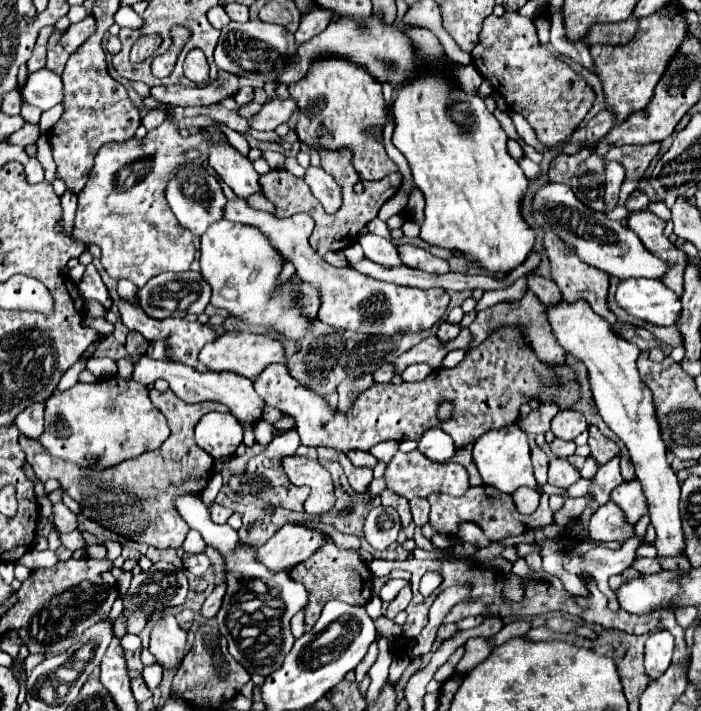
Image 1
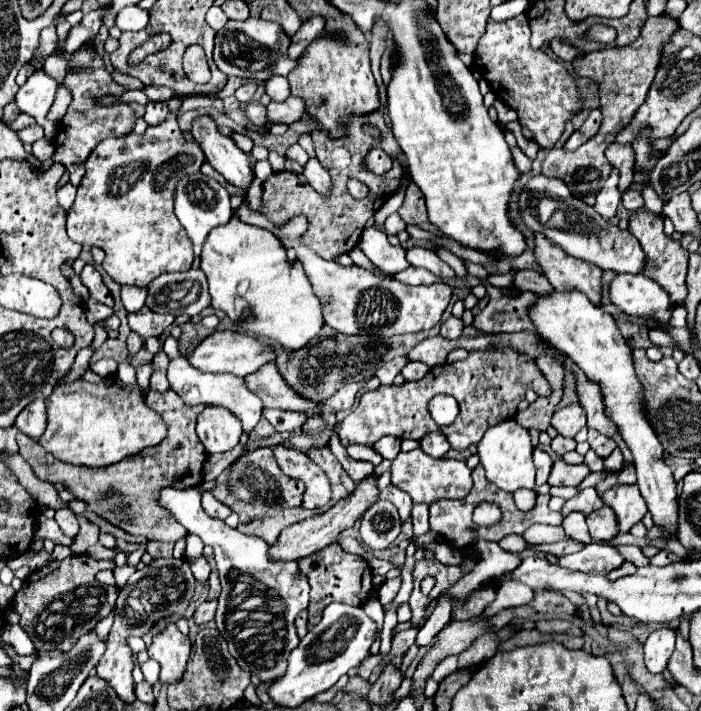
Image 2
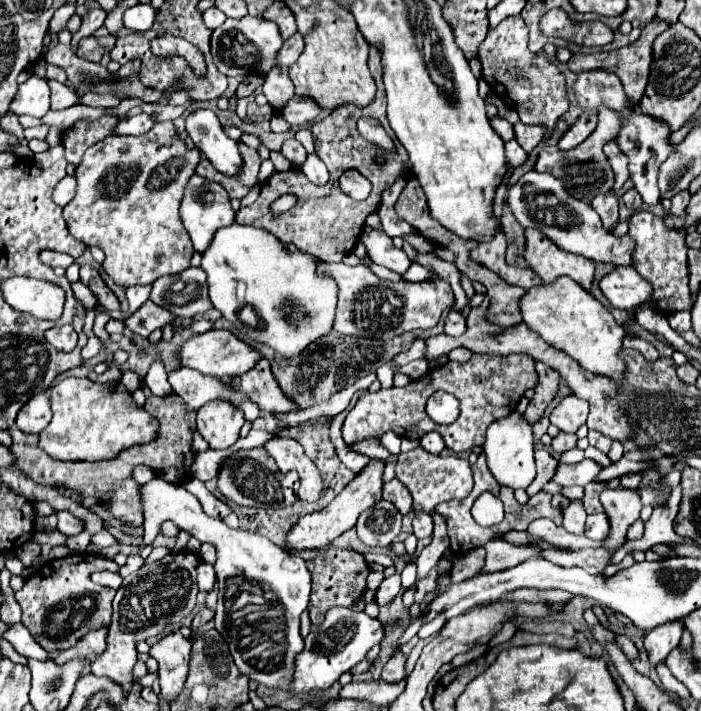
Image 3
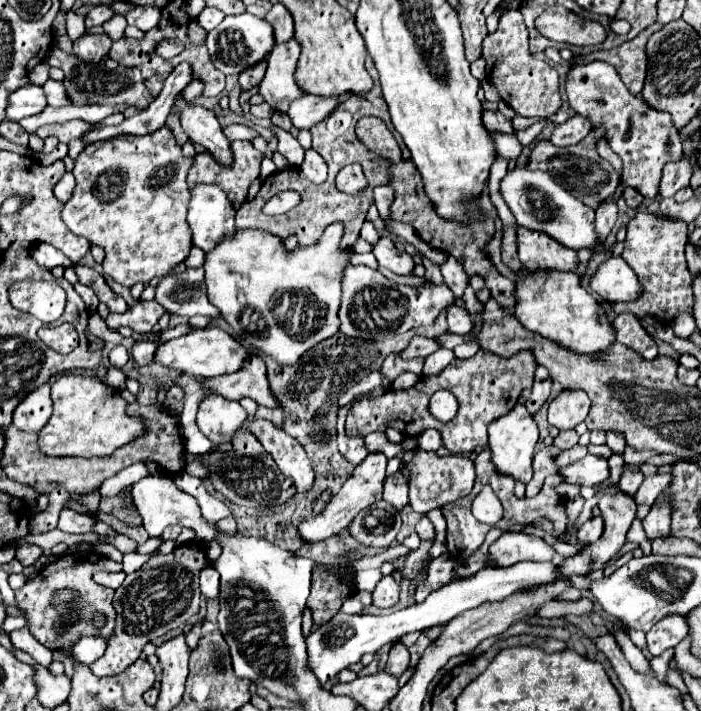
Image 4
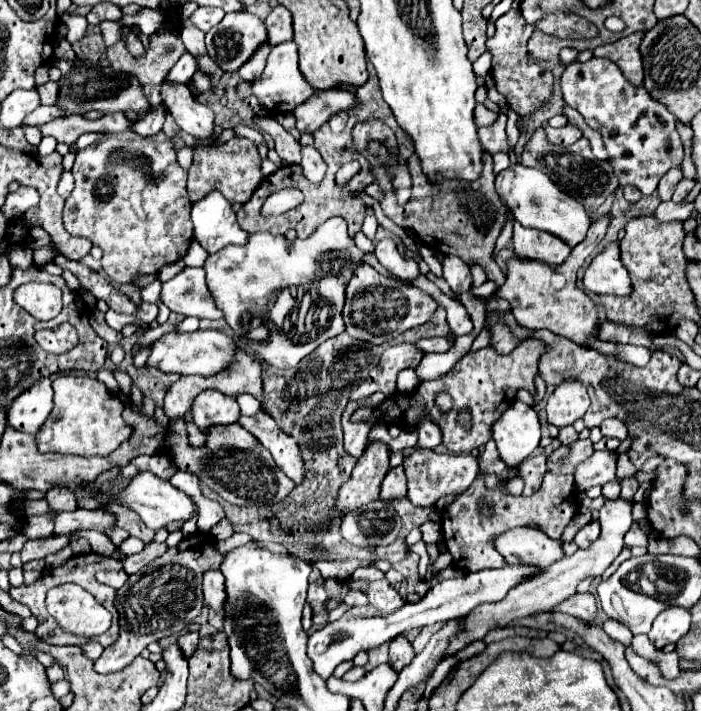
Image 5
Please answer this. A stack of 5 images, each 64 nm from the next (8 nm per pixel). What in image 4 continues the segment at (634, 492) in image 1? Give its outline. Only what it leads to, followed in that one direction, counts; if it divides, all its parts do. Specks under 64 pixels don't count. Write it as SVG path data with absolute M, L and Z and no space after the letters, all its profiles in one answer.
M618 490L614 494L604 494L598 502L604 518L604 536L592 546L582 548L582 552L570 560L566 560L560 570L562 572L582 572L588 574L590 566L602 568L612 556L620 552L626 542L626 532L636 518L636 502L634 496Z

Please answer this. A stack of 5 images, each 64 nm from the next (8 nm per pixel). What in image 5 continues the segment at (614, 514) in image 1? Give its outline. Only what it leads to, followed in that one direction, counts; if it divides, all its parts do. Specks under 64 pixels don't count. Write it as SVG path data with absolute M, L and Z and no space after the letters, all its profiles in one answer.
M592 520L588 522L574 538L574 542L580 546L580 548L586 548L588 544L592 544L596 538L600 536L600 522L598 520Z

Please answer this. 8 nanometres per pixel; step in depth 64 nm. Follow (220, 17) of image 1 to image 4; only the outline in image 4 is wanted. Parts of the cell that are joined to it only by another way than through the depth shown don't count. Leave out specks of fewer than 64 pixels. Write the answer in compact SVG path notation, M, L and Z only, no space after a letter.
M204 8L202 10L202 14L198 16L198 24L204 28L204 30L212 30L212 28L216 28L220 22L224 20L224 12L220 12L220 10L216 10L216 8Z

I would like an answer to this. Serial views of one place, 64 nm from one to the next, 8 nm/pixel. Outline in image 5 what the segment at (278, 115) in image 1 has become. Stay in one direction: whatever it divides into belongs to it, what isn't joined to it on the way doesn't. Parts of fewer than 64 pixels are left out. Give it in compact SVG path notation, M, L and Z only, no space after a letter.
M346 90L314 92L308 100L294 108L292 114L296 116L296 128L298 132L312 134L320 128L320 124L324 124L324 120L328 120L328 116L334 116L344 108L352 108L352 104L356 104L356 98Z

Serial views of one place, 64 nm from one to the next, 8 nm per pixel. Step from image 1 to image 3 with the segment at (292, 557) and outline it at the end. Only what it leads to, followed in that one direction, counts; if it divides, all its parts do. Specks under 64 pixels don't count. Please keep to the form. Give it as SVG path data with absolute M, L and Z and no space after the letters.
M372 460L368 464L368 468L364 468L364 472L360 472L360 476L356 476L346 488L344 492L340 492L340 496L336 496L332 500L332 504L328 504L322 512L314 512L308 516L302 516L286 534L286 550L288 552L300 552L300 550L314 550L314 548L322 548L328 546L334 538L338 538L340 534L344 534L346 530L354 528L358 516L366 510L372 508L380 498L382 498L382 472L384 472L384 462Z

